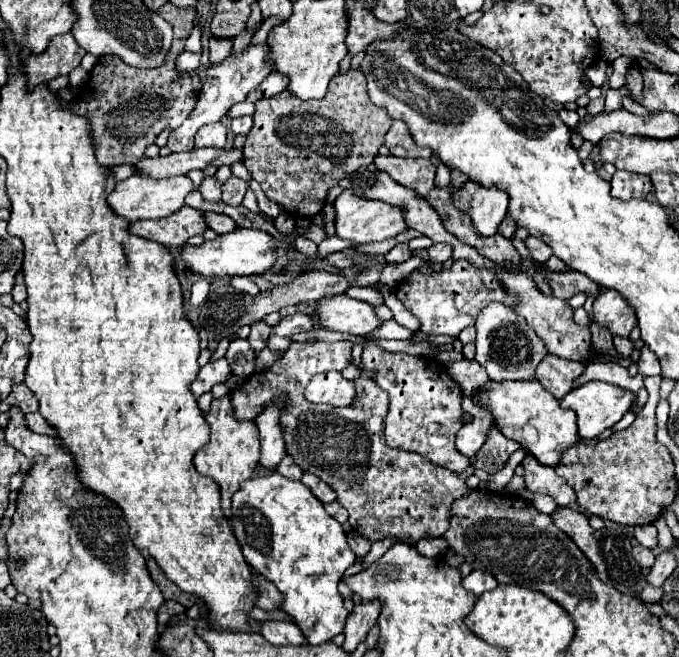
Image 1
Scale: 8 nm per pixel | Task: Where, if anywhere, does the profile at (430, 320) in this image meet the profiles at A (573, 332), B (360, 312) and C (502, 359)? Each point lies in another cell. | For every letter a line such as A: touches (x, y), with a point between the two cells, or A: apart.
A: touches (513, 293)
B: apart
C: touches (492, 302)

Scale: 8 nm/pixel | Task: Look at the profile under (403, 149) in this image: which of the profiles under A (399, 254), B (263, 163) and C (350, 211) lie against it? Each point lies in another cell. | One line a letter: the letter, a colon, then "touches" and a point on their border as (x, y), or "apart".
A: apart
B: touches (387, 132)
C: apart

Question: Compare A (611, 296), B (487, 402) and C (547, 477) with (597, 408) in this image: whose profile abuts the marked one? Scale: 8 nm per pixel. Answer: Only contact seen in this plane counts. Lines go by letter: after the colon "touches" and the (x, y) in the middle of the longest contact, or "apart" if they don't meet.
A: apart
B: touches (576, 417)
C: apart

